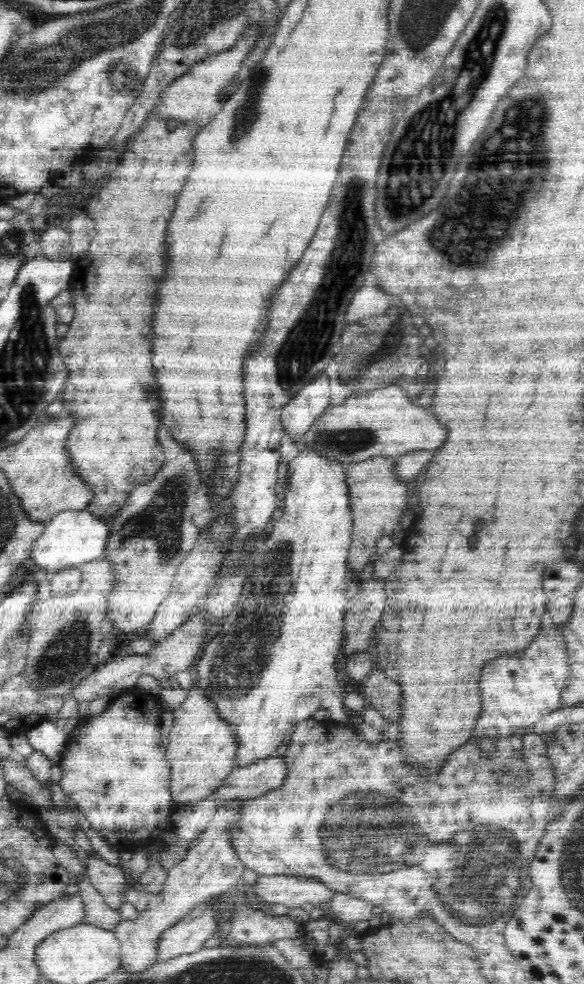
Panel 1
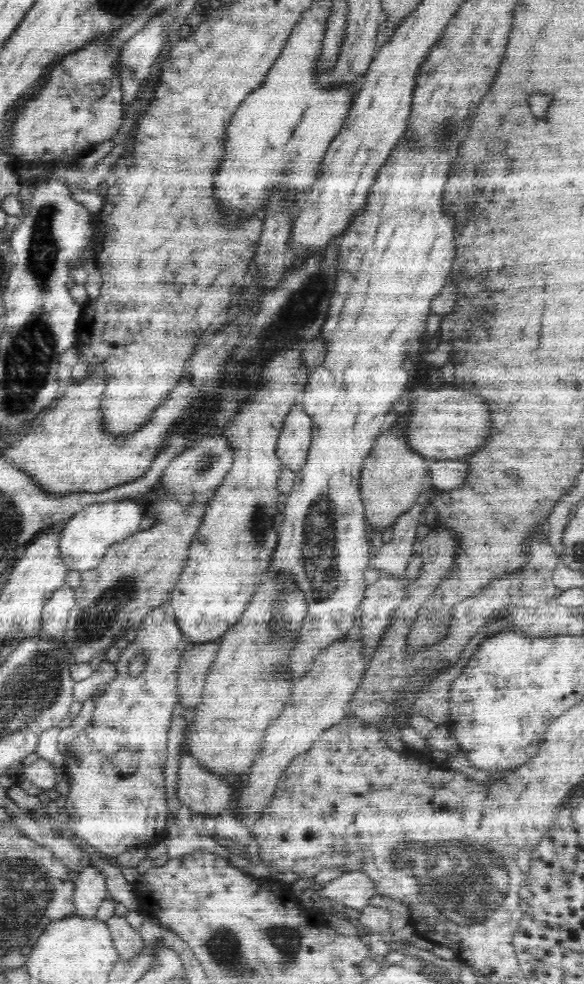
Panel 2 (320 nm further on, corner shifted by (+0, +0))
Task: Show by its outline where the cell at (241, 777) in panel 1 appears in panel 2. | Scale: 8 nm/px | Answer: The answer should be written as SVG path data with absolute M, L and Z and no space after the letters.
M183 752L176 784L176 798L194 814L217 816L228 808L236 785L223 780L223 776L203 769L192 755Z

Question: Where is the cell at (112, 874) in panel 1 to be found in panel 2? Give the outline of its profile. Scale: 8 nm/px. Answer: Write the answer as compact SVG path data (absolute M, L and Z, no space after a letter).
M115 914L107 920L106 924L110 929L115 949L118 951L119 960L129 960L142 952L146 942L142 940L136 929L130 927L126 917Z

